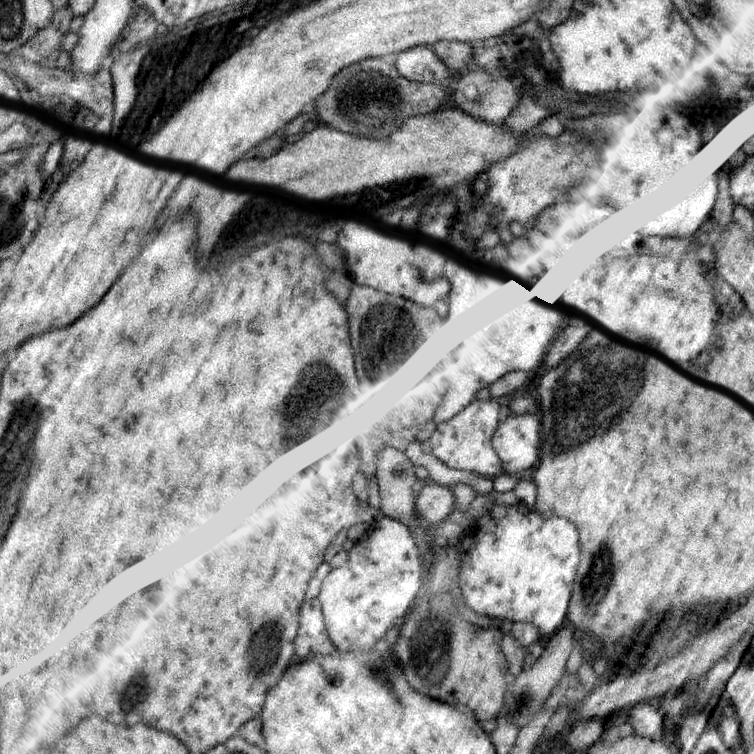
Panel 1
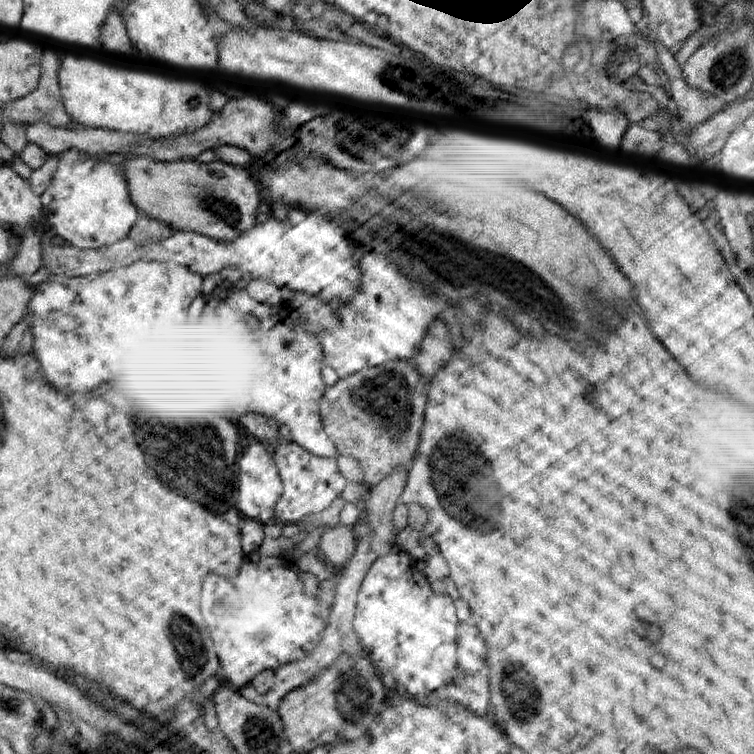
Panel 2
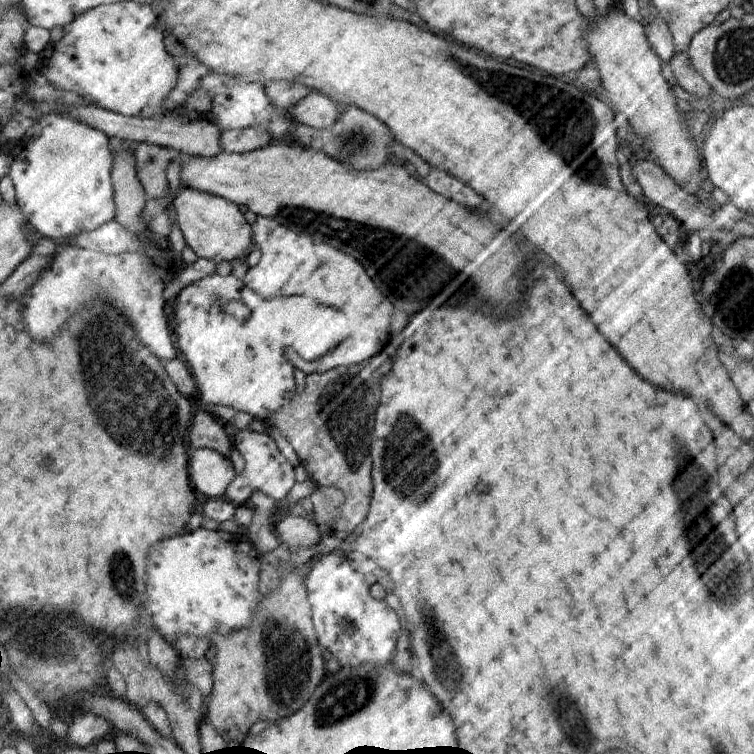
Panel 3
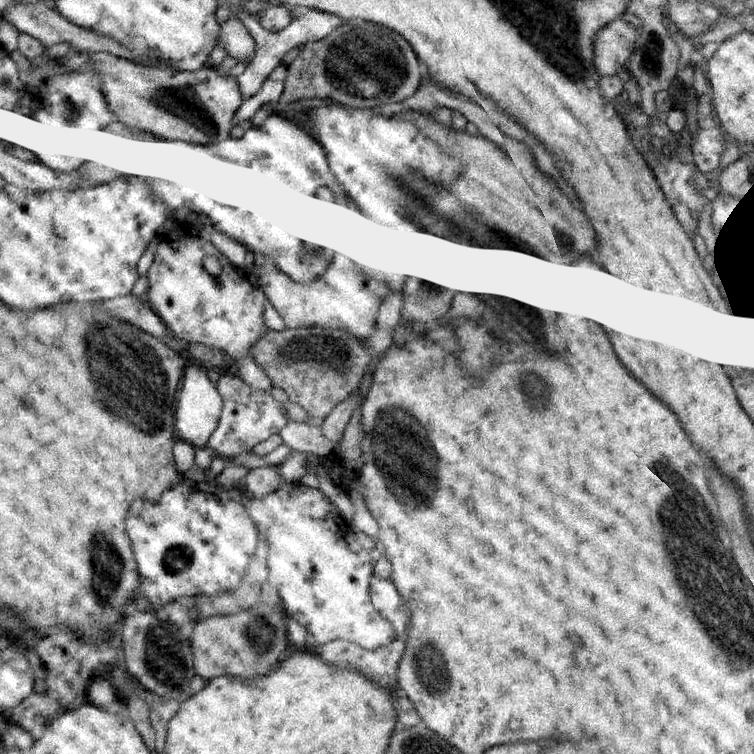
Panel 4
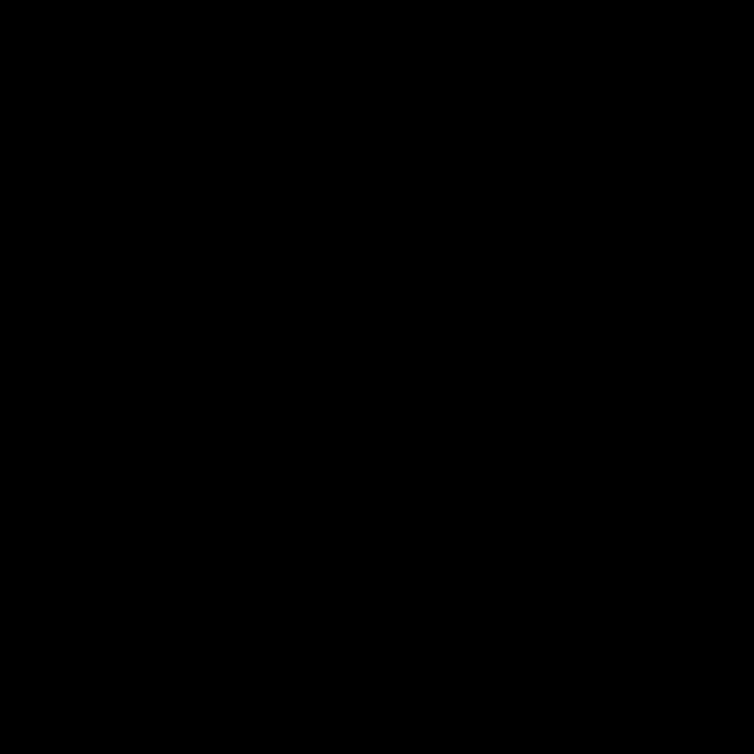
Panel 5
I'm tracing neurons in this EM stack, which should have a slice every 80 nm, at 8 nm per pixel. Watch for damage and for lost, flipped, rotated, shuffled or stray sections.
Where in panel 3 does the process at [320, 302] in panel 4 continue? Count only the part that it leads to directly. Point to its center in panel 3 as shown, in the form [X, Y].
[308, 266]

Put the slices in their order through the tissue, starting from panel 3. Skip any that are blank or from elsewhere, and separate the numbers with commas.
3, 1, 2, 4

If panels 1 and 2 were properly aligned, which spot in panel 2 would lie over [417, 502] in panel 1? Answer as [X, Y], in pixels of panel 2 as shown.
[357, 542]

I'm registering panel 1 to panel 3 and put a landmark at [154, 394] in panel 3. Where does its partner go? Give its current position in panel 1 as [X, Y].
[580, 369]

